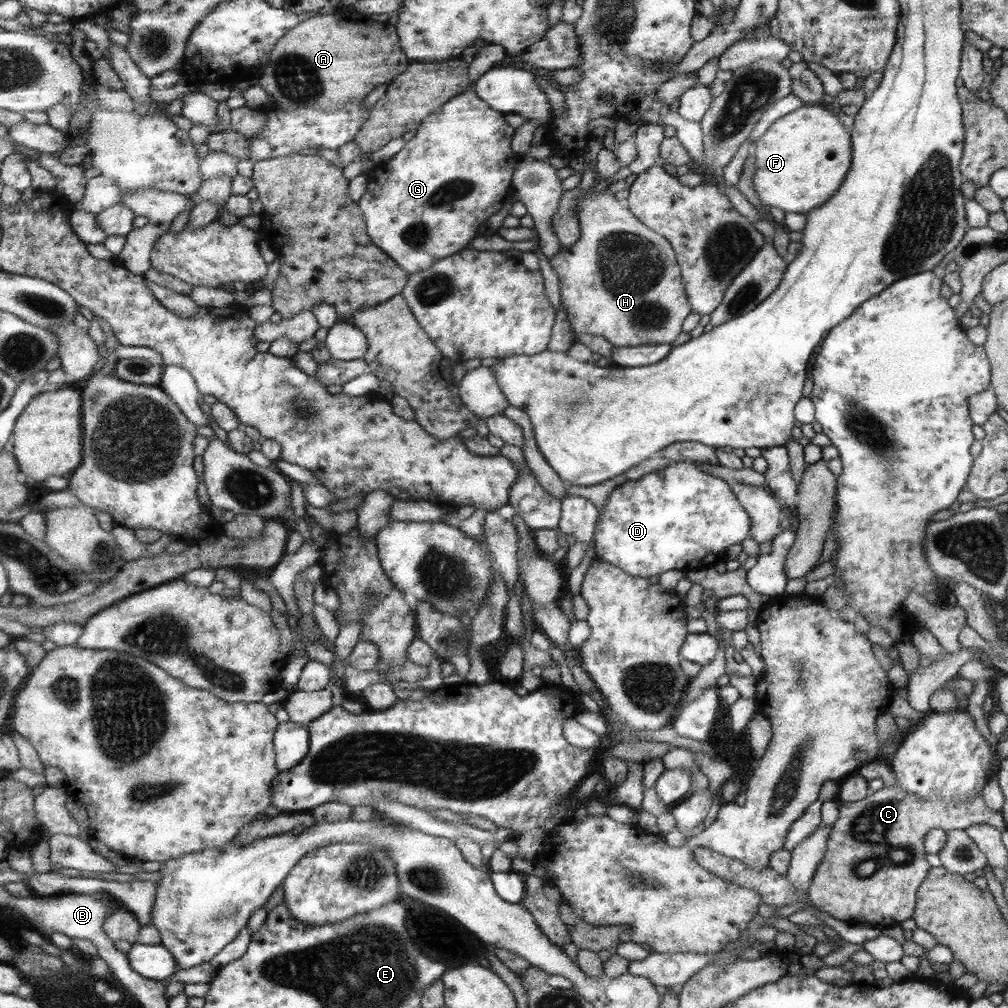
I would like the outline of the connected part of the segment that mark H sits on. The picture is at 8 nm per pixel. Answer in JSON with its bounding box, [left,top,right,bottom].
[547,148,693,347]

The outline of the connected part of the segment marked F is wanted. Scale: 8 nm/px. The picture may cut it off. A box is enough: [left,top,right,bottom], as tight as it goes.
[752,105,853,214]

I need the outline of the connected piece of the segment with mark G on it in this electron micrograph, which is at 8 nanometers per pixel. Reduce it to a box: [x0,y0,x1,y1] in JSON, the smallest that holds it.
[356,90,519,276]

